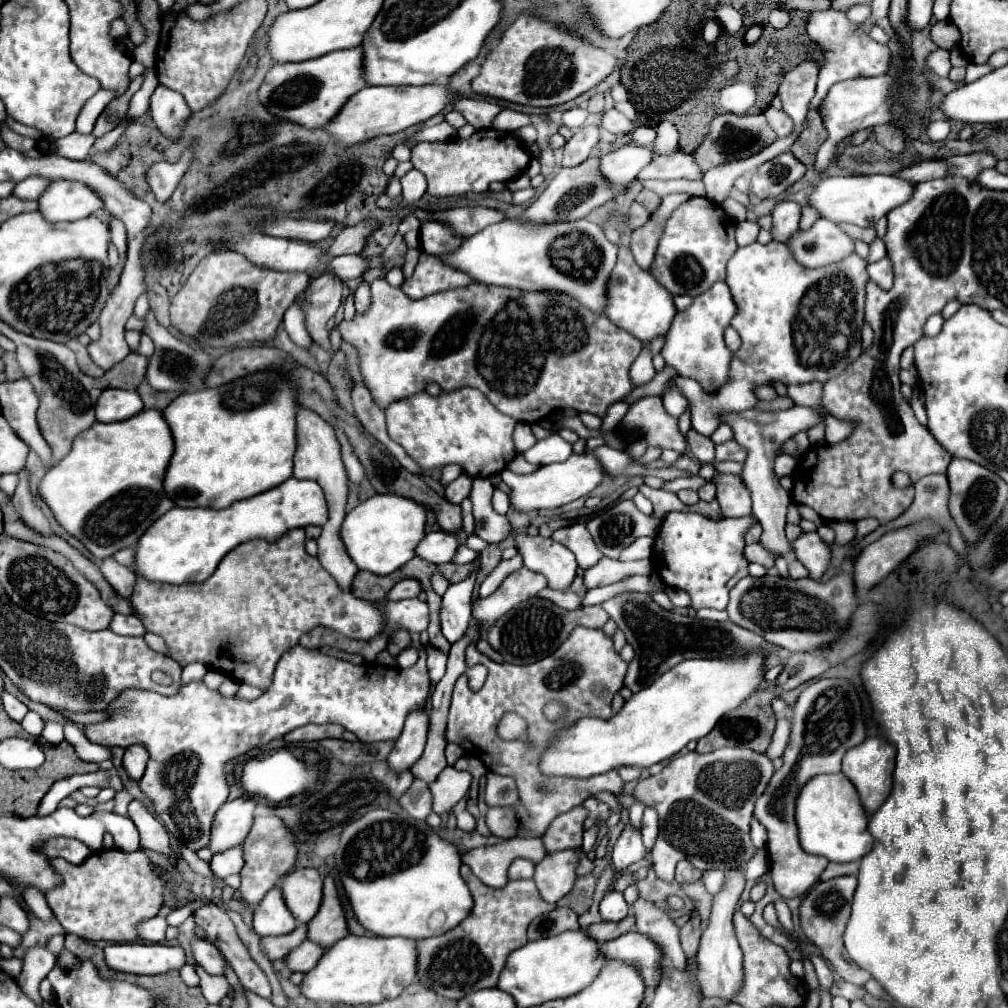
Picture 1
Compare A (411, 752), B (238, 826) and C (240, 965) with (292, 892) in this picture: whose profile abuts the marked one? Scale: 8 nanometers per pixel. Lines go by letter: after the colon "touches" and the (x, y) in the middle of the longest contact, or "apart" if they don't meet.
A: apart
B: apart
C: apart

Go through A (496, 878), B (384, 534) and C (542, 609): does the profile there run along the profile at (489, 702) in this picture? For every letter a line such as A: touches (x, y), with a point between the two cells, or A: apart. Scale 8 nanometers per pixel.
A: touches (527, 837)
B: apart
C: touches (558, 646)

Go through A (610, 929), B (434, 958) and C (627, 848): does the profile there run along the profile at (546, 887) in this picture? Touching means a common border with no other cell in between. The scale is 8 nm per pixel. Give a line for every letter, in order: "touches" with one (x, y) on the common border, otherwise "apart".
A: apart
B: touches (540, 894)
C: apart

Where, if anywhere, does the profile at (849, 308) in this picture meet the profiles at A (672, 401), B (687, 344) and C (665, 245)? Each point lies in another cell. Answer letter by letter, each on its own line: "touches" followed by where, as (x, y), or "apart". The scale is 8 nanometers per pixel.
A: touches (682, 393)
B: touches (700, 384)
C: touches (728, 262)

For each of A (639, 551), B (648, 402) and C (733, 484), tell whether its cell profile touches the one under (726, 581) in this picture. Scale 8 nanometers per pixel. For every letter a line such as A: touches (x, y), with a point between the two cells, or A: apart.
A: touches (653, 548)
B: apart
C: touches (738, 516)

